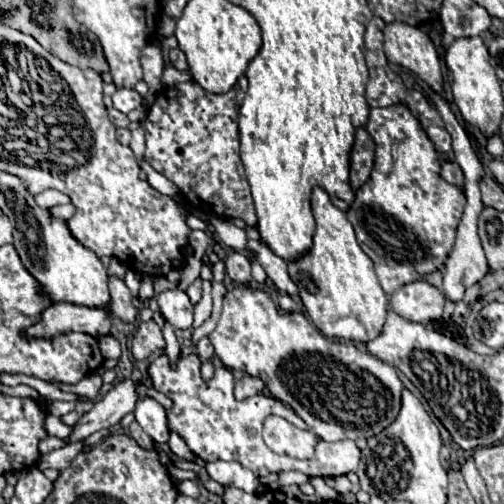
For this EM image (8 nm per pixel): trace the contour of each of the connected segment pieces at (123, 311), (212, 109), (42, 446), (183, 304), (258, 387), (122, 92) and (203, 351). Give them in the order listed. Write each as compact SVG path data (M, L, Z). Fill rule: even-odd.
M110 278L108 286L110 286L110 296L112 296L112 304L110 304L112 314L118 316L122 322L134 322L142 302L130 294L124 280L120 278Z
M244 76L226 94L210 94L196 82L166 88L148 110L144 158L180 188L192 208L204 214L242 218L246 226L256 226L250 186L238 156L238 110L246 88L248 80Z
M44 438L44 440L40 440L38 450L40 450L40 454L48 454L48 452L62 448L62 446L64 446L64 442L60 438Z
M172 288L172 290L160 292L156 296L156 300L158 300L160 312L168 324L172 324L174 328L180 328L180 330L186 330L192 326L194 306L190 304L190 298L186 296L186 292Z
M244 376L244 378L240 378L240 380L236 380L236 388L234 388L234 394L236 394L236 398L238 400L242 400L242 398L248 398L248 396L254 396L254 394L258 394L258 392L262 392L266 386L264 386L264 382L260 380L260 378L256 378L256 376Z
M118 88L112 94L112 102L114 102L116 110L128 114L130 110L136 110L136 108L142 106L142 96L132 88Z
M202 338L202 340L196 344L196 350L198 350L198 356L200 356L202 362L208 362L208 360L214 358L214 348L212 348L212 344L210 344L208 338Z

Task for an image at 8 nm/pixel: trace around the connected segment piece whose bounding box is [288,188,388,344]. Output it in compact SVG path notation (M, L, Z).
M314 188L312 212L316 218L314 246L300 260L288 264L290 276L300 288L308 316L326 338L340 338L366 344L380 334L388 314L388 296L378 284L372 260L356 242L346 212L338 210L322 188Z

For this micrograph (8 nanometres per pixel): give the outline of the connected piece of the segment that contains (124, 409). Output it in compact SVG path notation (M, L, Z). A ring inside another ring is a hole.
M132 380L118 382L100 402L94 402L90 412L86 412L72 426L72 434L68 438L64 438L64 442L78 442L102 428L118 424L128 412L134 412L136 400L138 400L138 396L136 396L134 382Z

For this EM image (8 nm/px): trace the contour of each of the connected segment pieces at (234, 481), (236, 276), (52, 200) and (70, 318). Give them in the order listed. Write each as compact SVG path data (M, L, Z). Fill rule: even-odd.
M208 462L206 470L210 474L210 478L214 478L216 482L224 484L224 486L234 486L240 488L248 494L264 494L268 492L268 488L264 484L260 484L260 480L254 476L252 470L244 468L240 462Z
M230 254L226 258L226 272L232 278L232 282L244 286L250 284L252 274L250 274L250 258L246 254Z
M53 189L45 190L35 197L36 203L42 208L51 208L55 205L70 203L70 198Z
M50 304L44 308L44 316L32 328L28 336L60 336L60 332L84 332L90 336L106 336L110 332L110 312L106 308L86 308L76 304Z

